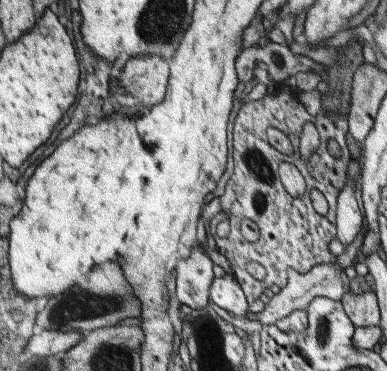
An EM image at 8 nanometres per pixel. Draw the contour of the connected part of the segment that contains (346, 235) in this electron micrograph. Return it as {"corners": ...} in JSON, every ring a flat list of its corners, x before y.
{"corners":[[349,181,345,190,343,189,337,198,336,238,346,247,360,234,362,222,364,222,364,216,354,192,355,186,352,181]]}

